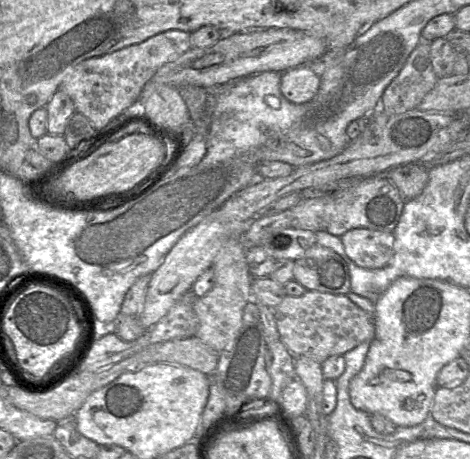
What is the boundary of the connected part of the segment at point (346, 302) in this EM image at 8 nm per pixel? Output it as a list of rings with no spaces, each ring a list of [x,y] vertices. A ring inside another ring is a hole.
[[[306,291],[300,297],[285,295],[274,309],[280,341],[295,358],[308,357],[323,363],[331,356],[344,355],[375,335],[374,317],[354,304],[347,295]]]

